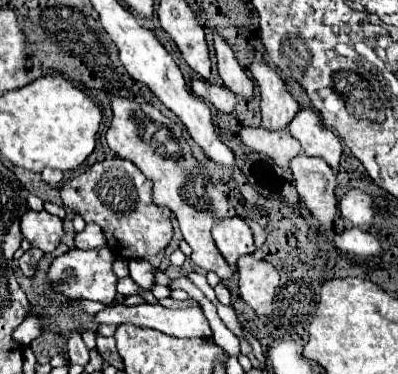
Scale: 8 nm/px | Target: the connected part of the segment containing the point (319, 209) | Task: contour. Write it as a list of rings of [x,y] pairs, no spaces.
[[[304,153],[290,163],[290,169],[294,173],[298,195],[310,209],[310,215],[318,221],[320,229],[330,231],[338,217],[334,171],[324,163],[324,159],[308,157]]]

